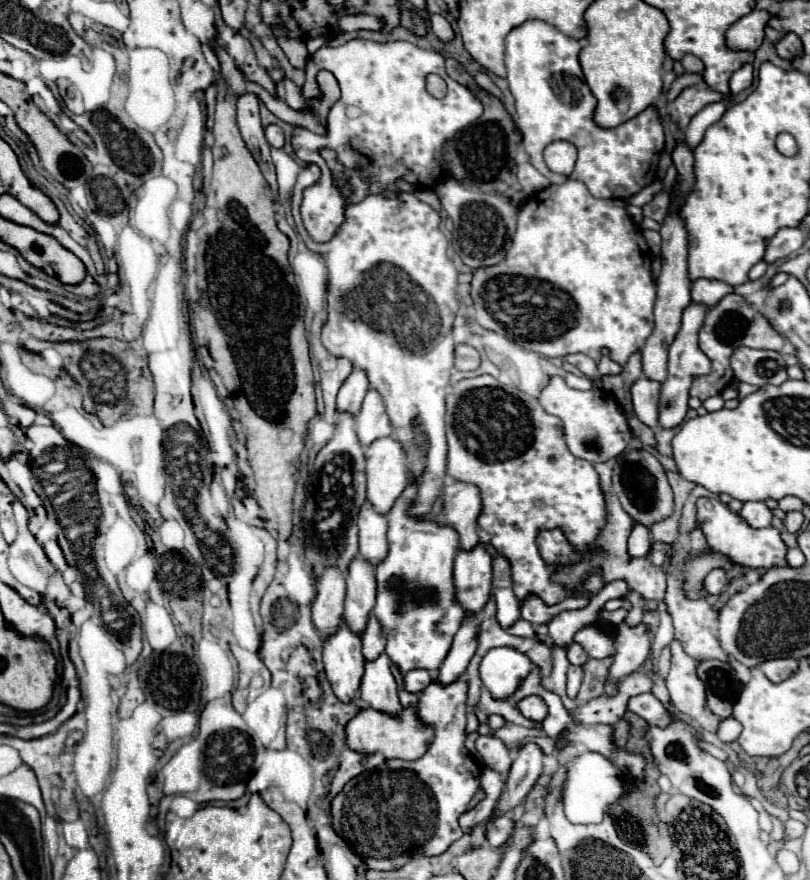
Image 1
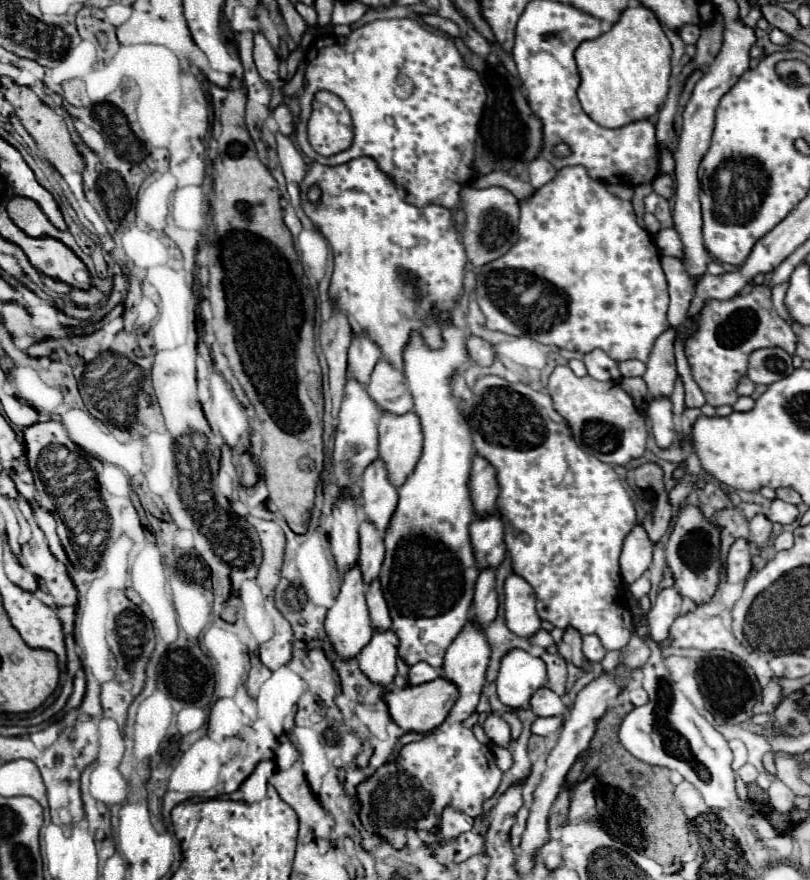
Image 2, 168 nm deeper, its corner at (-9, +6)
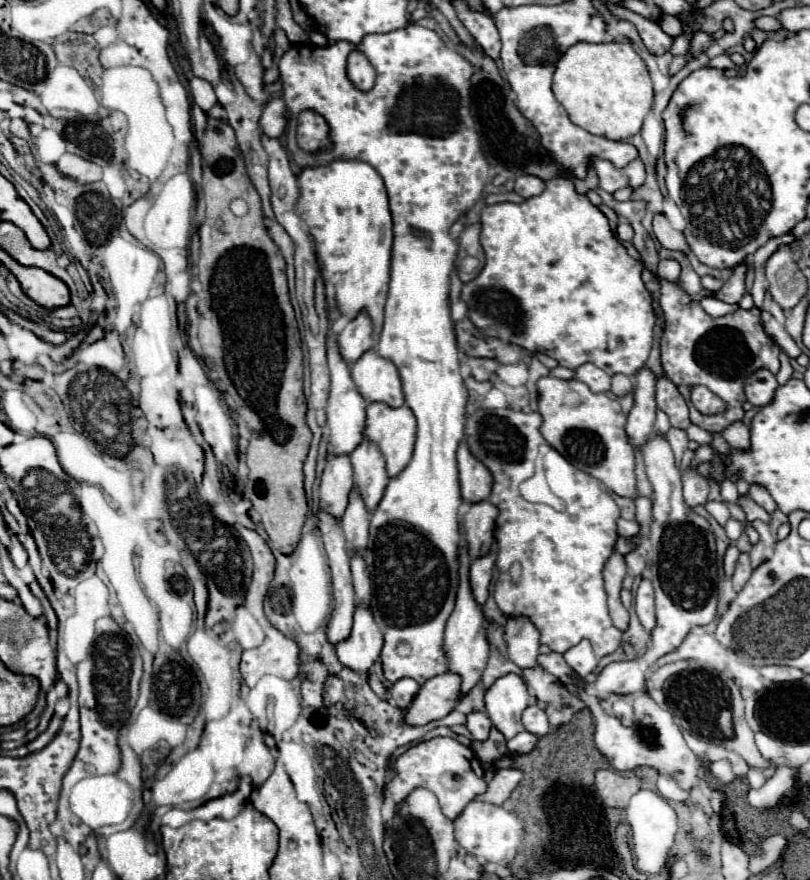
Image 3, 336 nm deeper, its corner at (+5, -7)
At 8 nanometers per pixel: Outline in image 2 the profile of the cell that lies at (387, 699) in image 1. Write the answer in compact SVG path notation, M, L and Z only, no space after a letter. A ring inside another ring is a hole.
M375 630L371 642L359 652L359 668L377 684L391 684L397 674L397 644L393 630Z

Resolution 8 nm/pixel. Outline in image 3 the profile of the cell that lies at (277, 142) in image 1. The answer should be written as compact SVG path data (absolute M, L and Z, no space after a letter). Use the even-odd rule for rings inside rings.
M283 99L269 101L265 105L263 115L261 115L261 121L259 121L263 133L267 137L271 137L271 139L277 139L283 133L285 123L287 123L287 119L285 119L285 103L283 103Z

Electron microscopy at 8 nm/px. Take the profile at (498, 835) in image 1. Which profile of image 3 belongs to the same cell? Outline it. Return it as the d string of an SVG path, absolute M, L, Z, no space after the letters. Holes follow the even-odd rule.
M471 801L465 811L455 819L455 839L459 845L463 845L471 855L483 857L485 861L491 863L503 863L507 861L519 847L521 843L521 829L519 829L519 819L505 811L503 807L491 805L491 803L481 803L481 801Z

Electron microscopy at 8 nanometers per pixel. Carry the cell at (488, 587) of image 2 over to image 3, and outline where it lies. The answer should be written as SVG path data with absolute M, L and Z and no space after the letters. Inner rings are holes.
M489 553L485 557L475 559L469 567L471 593L479 605L485 605L485 601L487 601L489 583L491 583L491 575L493 575L493 563L495 563L495 553Z

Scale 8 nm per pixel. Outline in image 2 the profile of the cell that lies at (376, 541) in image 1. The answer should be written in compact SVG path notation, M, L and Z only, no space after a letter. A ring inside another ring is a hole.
M375 458L361 476L361 498L365 518L371 520L381 532L387 530L391 512L397 504L397 488L387 478L387 468L381 458Z

